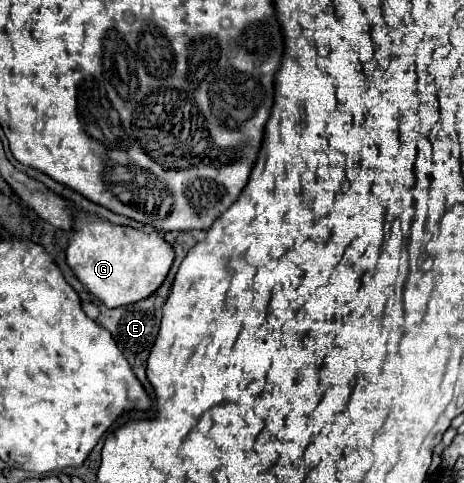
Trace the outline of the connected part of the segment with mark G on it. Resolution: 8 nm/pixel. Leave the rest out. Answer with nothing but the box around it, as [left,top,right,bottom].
[65,213,175,309]

